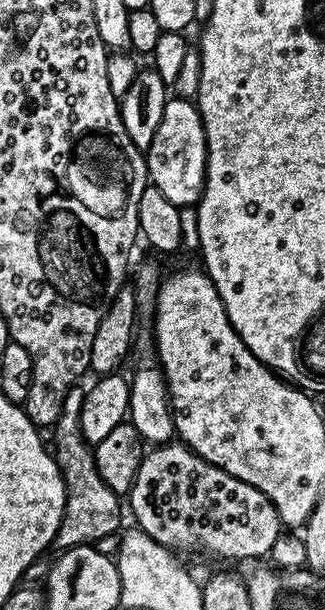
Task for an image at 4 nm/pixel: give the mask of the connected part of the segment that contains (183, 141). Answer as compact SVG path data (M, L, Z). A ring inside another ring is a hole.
M176 96L170 97L164 106L164 118L160 121L159 126L156 128L155 139L152 140L148 149L145 151L146 155L146 173L148 181L155 187L163 192L167 200L179 207L190 207L196 205L201 196L202 188L205 184L205 168L206 168L206 133L203 132L202 118L199 116L196 103L192 99L179 98Z

